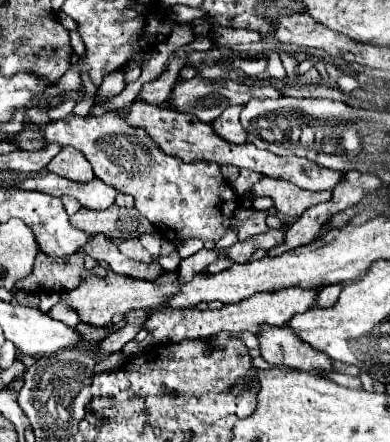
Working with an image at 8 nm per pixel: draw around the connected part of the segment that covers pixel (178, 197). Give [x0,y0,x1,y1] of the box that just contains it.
[26,106,268,242]

